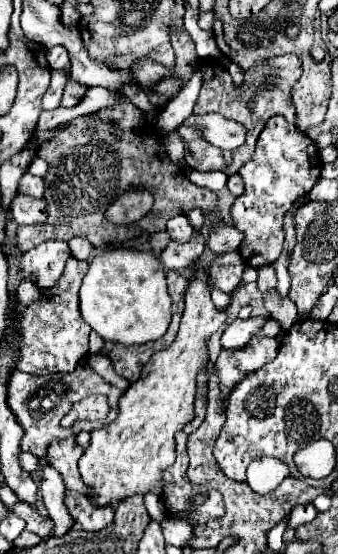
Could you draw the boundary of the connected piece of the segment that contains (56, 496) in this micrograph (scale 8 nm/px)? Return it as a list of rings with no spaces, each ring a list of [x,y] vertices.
[[[48,464],[42,468],[40,490],[42,490],[42,500],[46,504],[48,516],[54,520],[54,534],[52,536],[66,534],[74,524],[68,508],[64,506],[64,490],[66,490],[66,486],[64,486],[62,476],[58,474],[58,470],[54,470]]]

